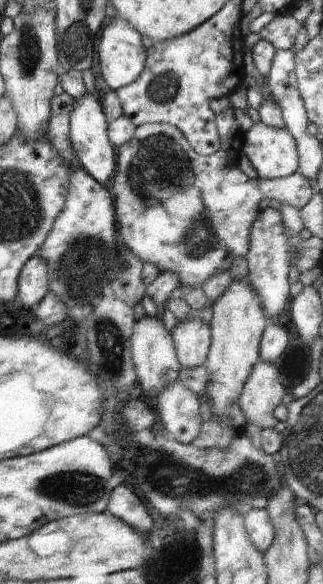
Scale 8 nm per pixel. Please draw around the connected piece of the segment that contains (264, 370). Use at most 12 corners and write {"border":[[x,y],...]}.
{"border":[[259,361],[245,382],[239,407],[247,424],[264,430],[285,387],[276,362]]}

